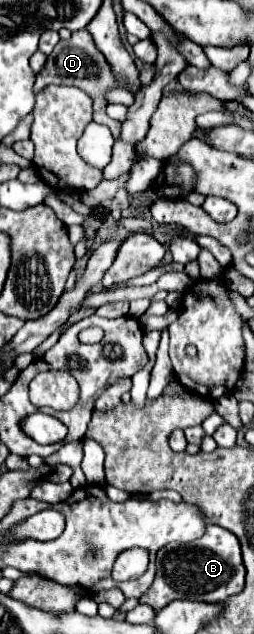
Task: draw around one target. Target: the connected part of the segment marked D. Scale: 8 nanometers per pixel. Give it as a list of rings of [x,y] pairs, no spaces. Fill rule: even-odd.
[[[87,30],[73,32],[69,40],[59,40],[57,46],[53,48],[53,52],[47,56],[47,62],[45,62],[43,70],[37,74],[35,92],[43,90],[49,84],[69,84],[69,86],[77,86],[77,88],[85,90],[93,98],[93,108],[95,108],[93,120],[99,122],[99,124],[103,124],[103,112],[105,112],[105,106],[107,106],[107,100],[103,98],[103,94],[105,94],[105,90],[117,86],[115,76],[109,70],[109,64],[105,62],[103,54],[95,48],[93,38]]]

